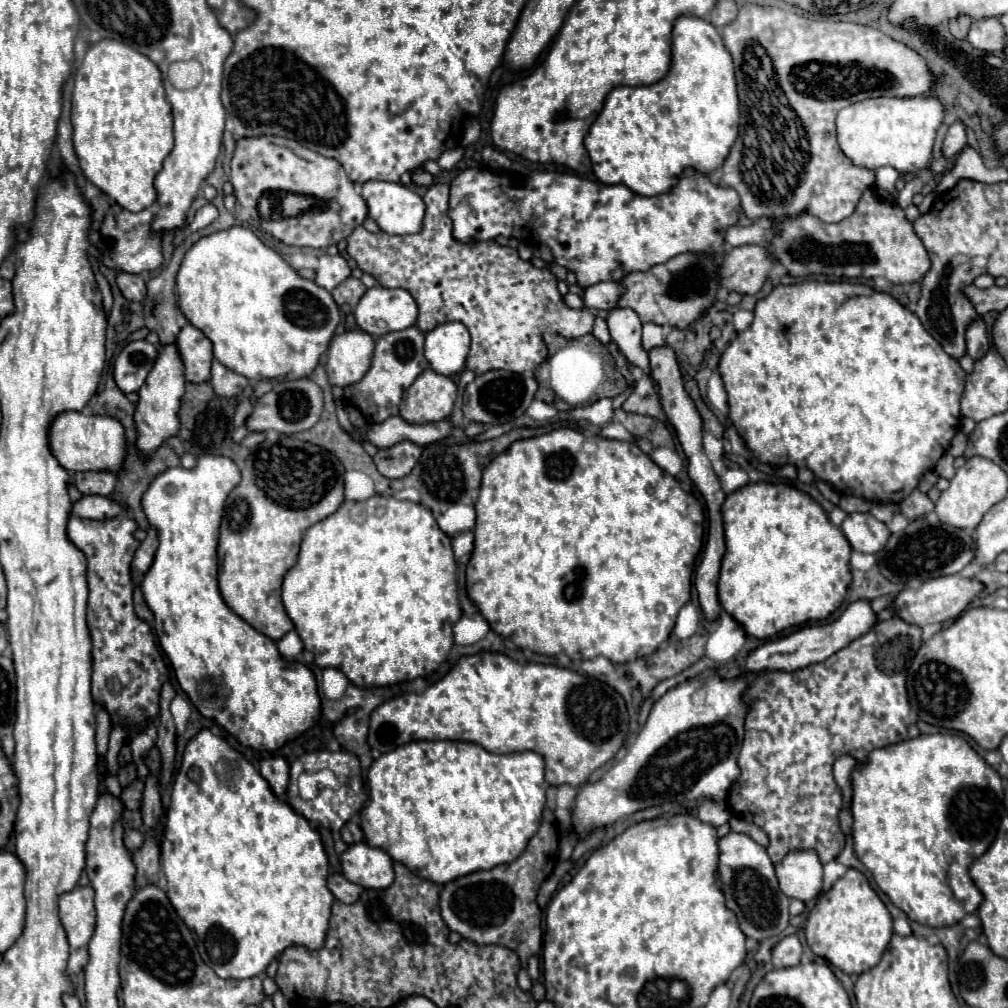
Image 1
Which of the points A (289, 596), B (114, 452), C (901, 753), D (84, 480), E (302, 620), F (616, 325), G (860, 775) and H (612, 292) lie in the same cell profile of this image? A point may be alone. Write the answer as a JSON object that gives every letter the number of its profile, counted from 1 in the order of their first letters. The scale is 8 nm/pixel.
{"A":1,"B":2,"C":3,"D":4,"E":1,"F":5,"G":3,"H":6}

